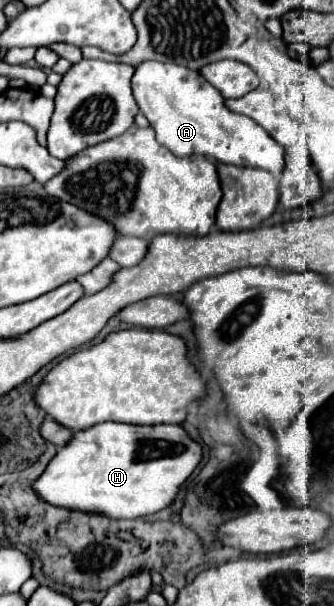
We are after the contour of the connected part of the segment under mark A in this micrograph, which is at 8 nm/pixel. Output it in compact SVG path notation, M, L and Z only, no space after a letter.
M146 61L136 67L132 77L132 91L140 111L156 131L158 143L172 149L178 157L204 155L212 163L226 163L236 167L266 169L274 175L282 173L284 147L278 145L260 125L250 117L232 113L218 89L214 89L198 71L184 69L172 63Z

